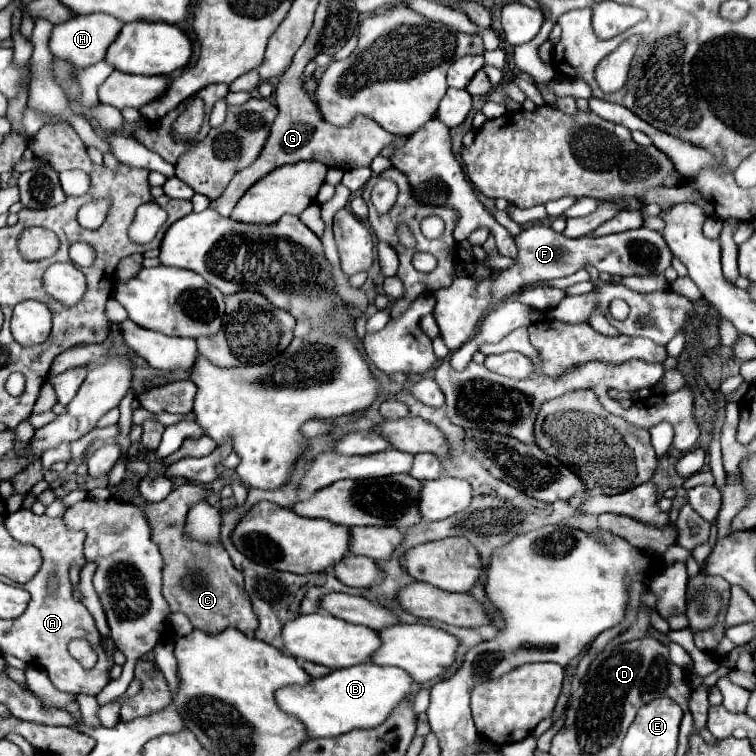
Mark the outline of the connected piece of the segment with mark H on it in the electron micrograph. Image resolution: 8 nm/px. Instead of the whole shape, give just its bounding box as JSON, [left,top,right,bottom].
[50,14,124,68]

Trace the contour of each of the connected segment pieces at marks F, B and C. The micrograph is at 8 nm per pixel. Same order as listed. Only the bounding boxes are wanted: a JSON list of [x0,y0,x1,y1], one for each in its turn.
[[434,226,672,352],[276,662,414,738],[132,484,258,636]]

